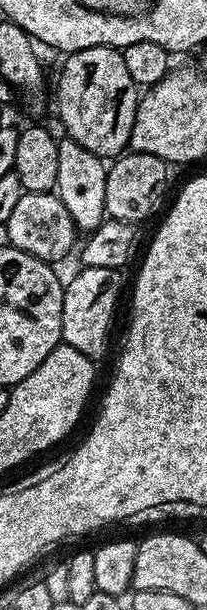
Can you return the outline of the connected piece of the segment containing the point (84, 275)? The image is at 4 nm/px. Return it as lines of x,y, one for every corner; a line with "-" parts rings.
82,267
71,281
65,282
64,311
62,312
62,341
93,359
106,353
106,336
114,321
114,308
122,293
122,273
108,267

